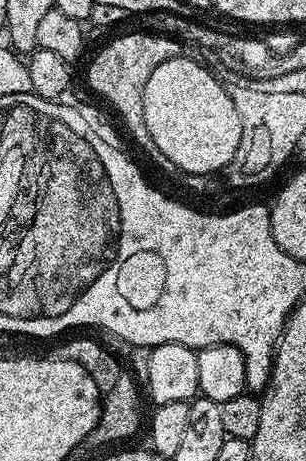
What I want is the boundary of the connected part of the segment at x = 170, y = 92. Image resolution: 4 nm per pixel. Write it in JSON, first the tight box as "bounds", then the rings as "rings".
{"bounds":[145,57,241,177],"rings":[[[190,57],[170,59],[157,65],[149,81],[145,81],[145,122],[150,136],[157,148],[161,149],[161,153],[189,175],[211,177],[214,171],[215,174],[222,172],[223,168],[229,165],[233,153],[237,153],[237,145],[241,141],[241,121],[237,117],[230,90],[218,82],[220,80],[216,76],[197,65]]]}

